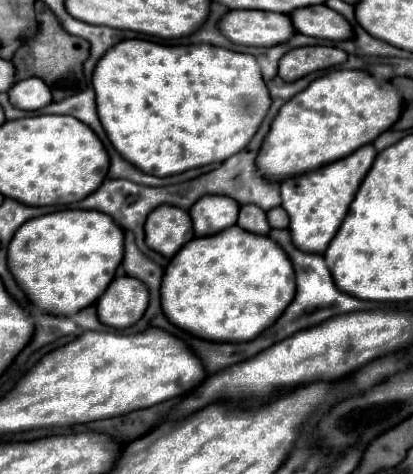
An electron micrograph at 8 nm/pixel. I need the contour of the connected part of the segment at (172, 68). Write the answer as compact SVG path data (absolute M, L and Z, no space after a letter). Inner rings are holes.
M123 40L107 50L93 72L97 112L115 150L135 168L153 176L173 176L191 168L223 162L243 150L265 120L271 96L257 60L211 44L165 46L149 40Z

